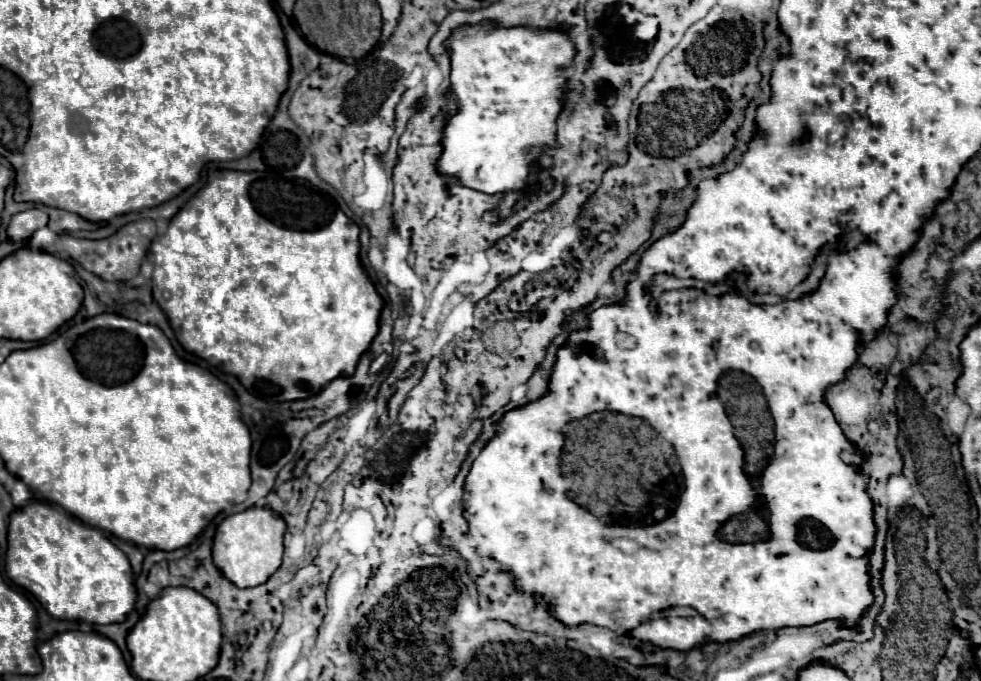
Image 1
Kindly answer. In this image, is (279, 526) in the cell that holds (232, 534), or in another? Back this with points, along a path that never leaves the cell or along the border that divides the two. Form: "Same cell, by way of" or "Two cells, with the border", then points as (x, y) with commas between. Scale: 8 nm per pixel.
Same cell, by way of (257, 541)

